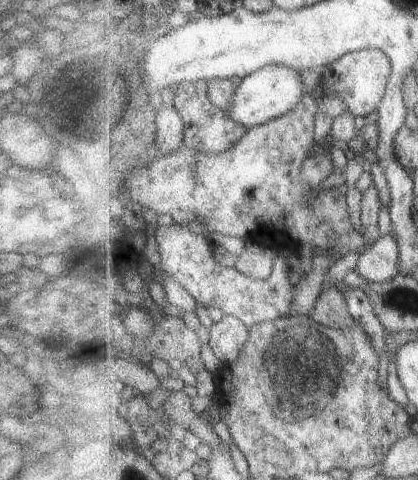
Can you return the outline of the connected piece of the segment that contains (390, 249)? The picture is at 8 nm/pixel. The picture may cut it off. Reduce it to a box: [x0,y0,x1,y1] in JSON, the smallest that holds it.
[356,234,400,282]

